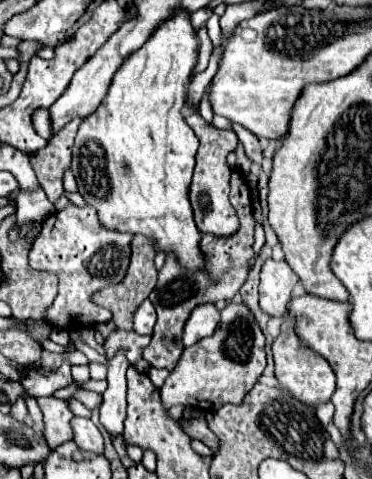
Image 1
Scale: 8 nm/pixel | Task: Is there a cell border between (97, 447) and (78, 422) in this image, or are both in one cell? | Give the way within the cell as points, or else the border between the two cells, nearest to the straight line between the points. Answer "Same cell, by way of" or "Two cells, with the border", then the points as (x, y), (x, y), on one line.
Same cell, by way of (91, 447)

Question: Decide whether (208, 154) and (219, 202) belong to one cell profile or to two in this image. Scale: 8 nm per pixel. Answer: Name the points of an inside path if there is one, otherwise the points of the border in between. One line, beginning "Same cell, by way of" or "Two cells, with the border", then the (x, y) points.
Same cell, by way of (209, 178)

